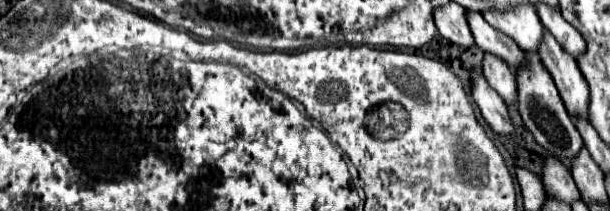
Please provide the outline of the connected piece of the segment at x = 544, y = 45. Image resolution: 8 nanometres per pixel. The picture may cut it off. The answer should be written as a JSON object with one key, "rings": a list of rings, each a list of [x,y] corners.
{"rings":[[[547,29],[543,31],[543,39],[537,53],[547,71],[553,75],[567,111],[571,115],[587,117],[589,85],[581,75],[577,61],[569,53],[565,53],[565,49],[561,49],[557,39]]]}

